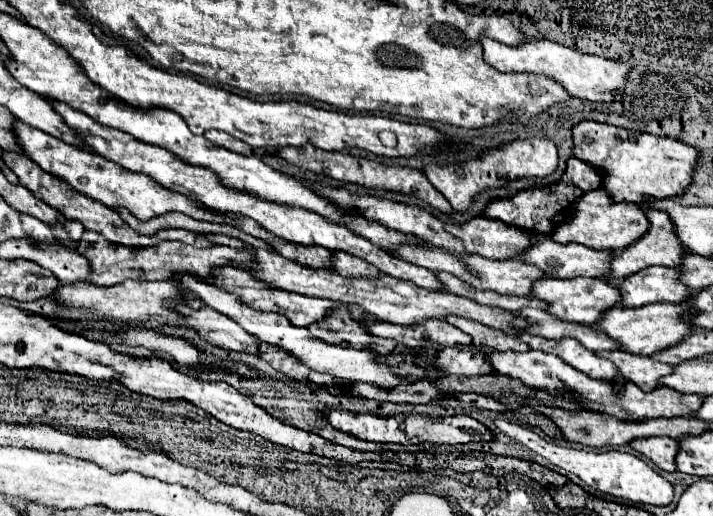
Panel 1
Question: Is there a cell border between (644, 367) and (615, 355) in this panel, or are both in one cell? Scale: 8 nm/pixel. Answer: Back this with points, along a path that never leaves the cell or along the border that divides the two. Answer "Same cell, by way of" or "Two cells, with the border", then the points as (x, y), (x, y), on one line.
Same cell, by way of (630, 361)

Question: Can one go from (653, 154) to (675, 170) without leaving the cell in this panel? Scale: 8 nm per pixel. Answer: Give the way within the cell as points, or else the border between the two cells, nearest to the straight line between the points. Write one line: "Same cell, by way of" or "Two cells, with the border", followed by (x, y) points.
Same cell, by way of (664, 165)

